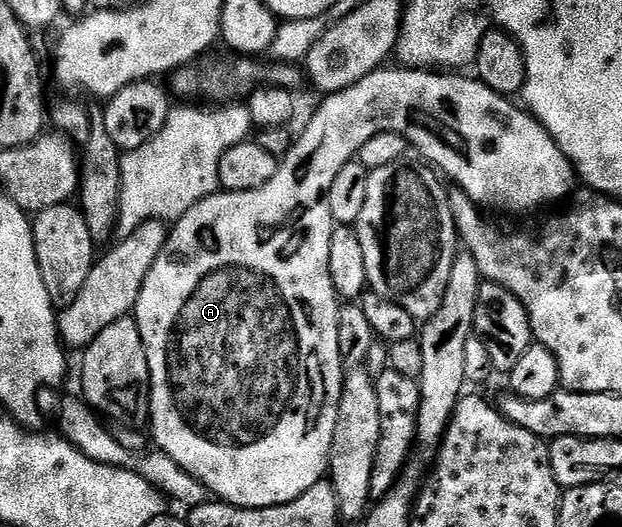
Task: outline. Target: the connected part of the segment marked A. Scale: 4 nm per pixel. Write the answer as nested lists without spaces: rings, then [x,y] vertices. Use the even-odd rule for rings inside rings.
[[[394,65],[391,71],[386,70],[379,69],[368,73],[368,77],[356,81],[356,85],[335,95],[325,96],[321,100],[322,104],[315,109],[314,116],[307,121],[302,136],[299,139],[297,136],[290,144],[290,152],[281,156],[276,177],[272,177],[268,185],[252,189],[248,193],[227,191],[209,195],[206,199],[200,200],[195,207],[188,209],[188,213],[184,213],[184,217],[180,217],[177,223],[169,228],[164,249],[160,257],[156,257],[156,265],[152,265],[140,289],[140,297],[132,312],[132,318],[138,323],[140,337],[144,341],[148,357],[150,370],[148,427],[154,430],[153,446],[168,453],[168,457],[172,457],[176,465],[192,473],[192,477],[203,483],[211,496],[234,507],[284,505],[288,501],[296,501],[296,497],[308,493],[312,485],[327,478],[332,437],[336,433],[336,409],[340,405],[344,368],[338,336],[340,300],[332,285],[332,273],[328,273],[328,241],[332,241],[336,224],[328,209],[326,194],[328,189],[332,189],[332,181],[336,181],[336,173],[340,173],[344,165],[357,160],[359,149],[367,141],[372,141],[376,133],[385,131],[402,135],[413,150],[415,147],[427,159],[423,160],[431,168],[437,169],[447,180],[450,178],[457,190],[462,191],[471,201],[478,204],[479,208],[487,212],[507,211],[510,215],[522,215],[525,211],[534,211],[537,207],[558,203],[566,194],[569,196],[575,190],[576,172],[570,164],[570,159],[564,157],[560,145],[556,145],[556,141],[544,129],[544,125],[540,125],[538,119],[519,104],[518,108],[507,96],[488,89],[488,85],[484,85],[477,78],[465,79],[462,76],[465,74],[462,73],[435,73],[430,69],[407,69],[401,65]]]

